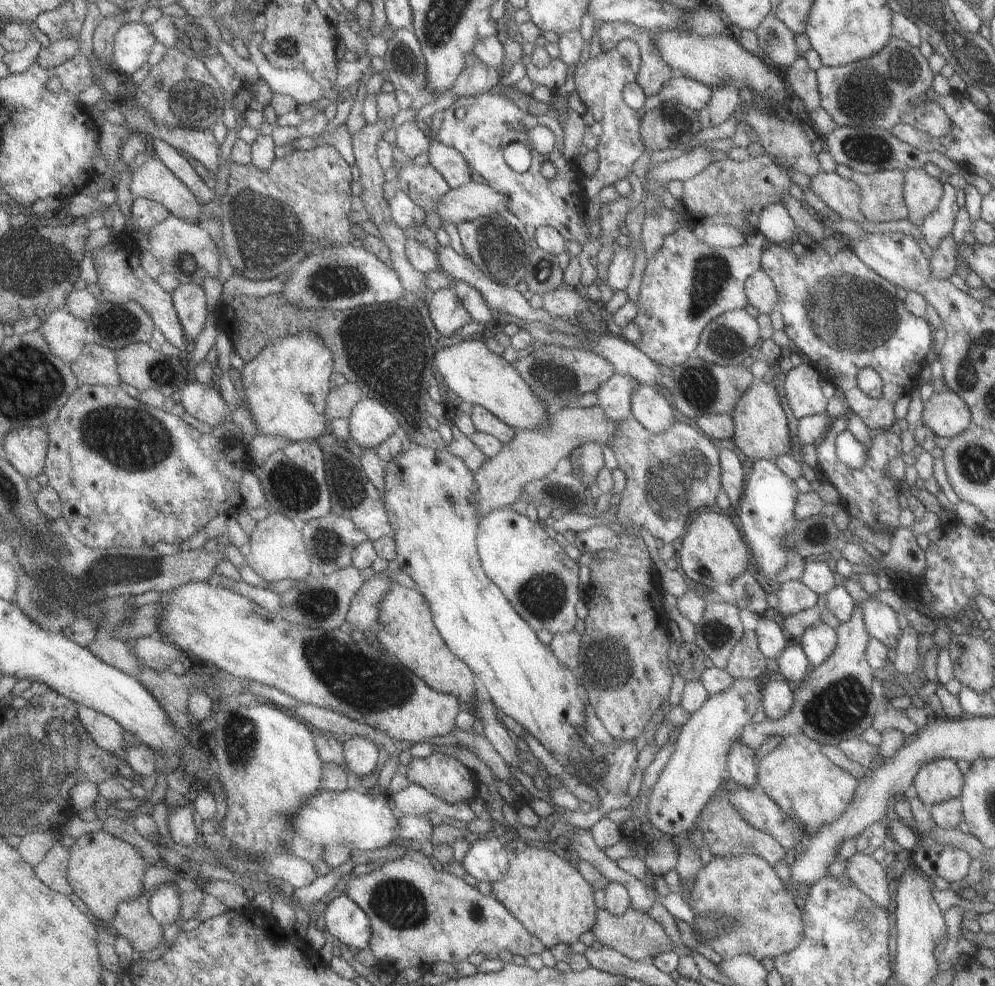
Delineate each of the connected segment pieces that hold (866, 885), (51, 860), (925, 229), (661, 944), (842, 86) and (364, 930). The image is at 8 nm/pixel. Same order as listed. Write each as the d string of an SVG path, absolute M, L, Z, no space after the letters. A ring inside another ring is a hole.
M855 853L845 862L844 877L876 905L887 910L889 905L888 880L886 867L878 863L872 855Z
M58 842L36 870L50 888L72 896L75 890L69 879L70 854L72 850Z
M943 183L941 201L918 227L933 252L938 249L945 236L952 231L959 210L959 205L956 203L956 191L957 189L950 183Z
M632 907L622 916L611 915L607 910L598 909L596 922L591 931L594 932L596 945L610 947L635 961L652 963L662 952L677 951L677 946L673 944L659 922L650 918L647 913L640 913Z
M892 37L880 52L864 60L856 61L841 67L822 65L815 70L818 88L821 94L821 107L826 110L838 127L880 127L890 131L898 123L906 123L933 137L944 136L951 127L951 120L945 110L936 103L923 102L923 96L931 90L934 73L928 65L928 59L902 39Z
M347 893L336 897L324 916L328 930L342 943L360 950L371 946L375 935L371 916Z

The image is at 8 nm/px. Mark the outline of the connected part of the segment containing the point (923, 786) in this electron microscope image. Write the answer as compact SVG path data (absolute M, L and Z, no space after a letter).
M940 757L920 767L911 791L927 806L956 798L963 787L963 774L954 759Z

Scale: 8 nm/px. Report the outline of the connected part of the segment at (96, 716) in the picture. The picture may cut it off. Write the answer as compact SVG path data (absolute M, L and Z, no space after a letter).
M81 705L80 720L95 737L95 741L106 751L123 756L126 742L124 741L125 728L115 718L99 710Z

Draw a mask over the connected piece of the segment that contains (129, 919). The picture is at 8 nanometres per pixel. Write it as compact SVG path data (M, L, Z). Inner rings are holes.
M142 895L133 901L124 901L113 920L118 935L126 937L136 952L152 952L165 944L163 924L152 914L151 899Z

